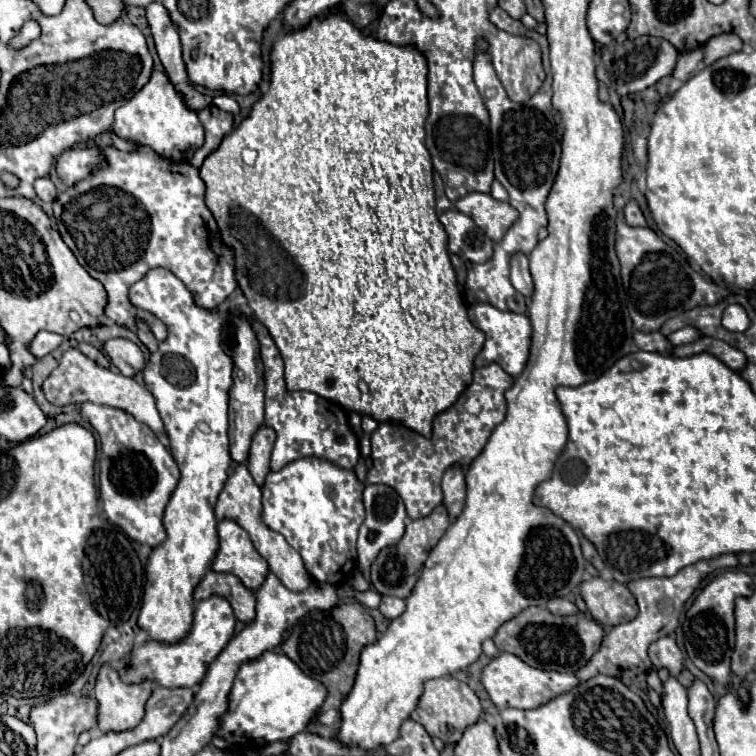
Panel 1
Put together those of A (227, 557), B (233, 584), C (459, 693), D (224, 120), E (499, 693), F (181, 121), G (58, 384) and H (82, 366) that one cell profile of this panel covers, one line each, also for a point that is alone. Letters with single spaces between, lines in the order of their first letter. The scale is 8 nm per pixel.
A
B
C
D
E
F
G H

